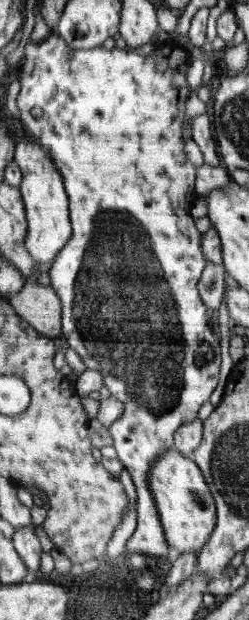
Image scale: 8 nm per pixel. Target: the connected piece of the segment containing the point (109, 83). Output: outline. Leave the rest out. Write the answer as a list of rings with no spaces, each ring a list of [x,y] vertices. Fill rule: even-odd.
[[[55,32],[47,36],[44,43],[25,45],[24,58],[19,69],[21,78],[20,92],[16,102],[20,109],[20,120],[23,129],[27,133],[27,139],[47,150],[52,156],[54,164],[63,171],[62,179],[67,179],[67,195],[71,195],[70,222],[75,223],[75,235],[71,236],[71,243],[67,244],[67,251],[58,255],[50,268],[51,287],[59,296],[62,305],[62,335],[65,347],[74,349],[81,357],[86,369],[98,371],[104,377],[104,385],[124,405],[122,416],[108,426],[115,448],[116,455],[126,467],[135,488],[136,495],[136,521],[137,525],[133,535],[128,539],[125,557],[133,554],[142,554],[150,561],[157,558],[168,557],[170,547],[167,547],[167,539],[164,527],[159,521],[159,512],[155,507],[151,489],[147,485],[147,477],[150,475],[152,465],[156,457],[160,457],[166,449],[174,445],[174,434],[184,423],[194,421],[199,409],[209,402],[209,396],[217,383],[219,383],[219,363],[221,363],[221,351],[219,351],[219,339],[209,329],[207,319],[207,307],[199,297],[197,291],[197,279],[201,277],[201,271],[207,263],[203,251],[201,233],[197,231],[189,209],[193,207],[195,195],[195,167],[187,161],[183,151],[183,137],[181,137],[181,125],[185,115],[185,103],[189,99],[189,85],[187,85],[187,70],[189,59],[185,59],[185,51],[173,45],[173,41],[165,42],[151,55],[139,55],[129,51],[123,55],[125,61],[121,61],[121,55],[117,55],[119,61],[113,63],[113,51],[105,51],[102,46],[93,49],[69,52],[67,43]]]

